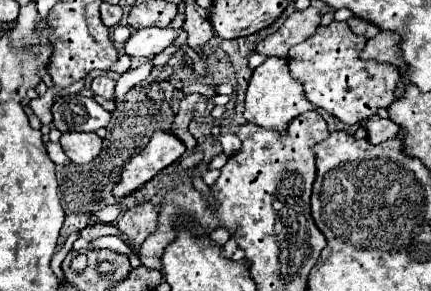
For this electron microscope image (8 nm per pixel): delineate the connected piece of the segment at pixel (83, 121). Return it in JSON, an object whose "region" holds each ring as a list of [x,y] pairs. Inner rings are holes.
{"region":[[[66,95],[52,105],[54,125],[60,133],[66,131],[98,131],[108,127],[110,113],[94,99],[84,95]]]}

